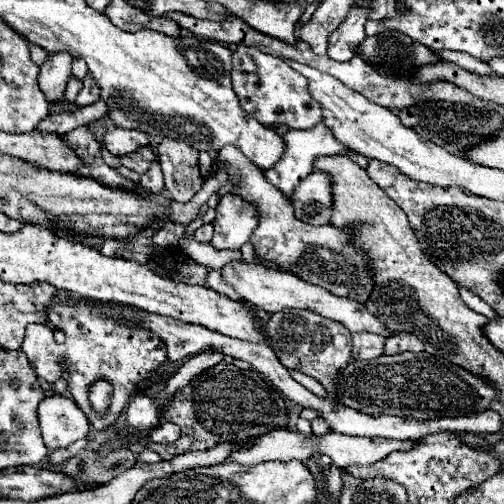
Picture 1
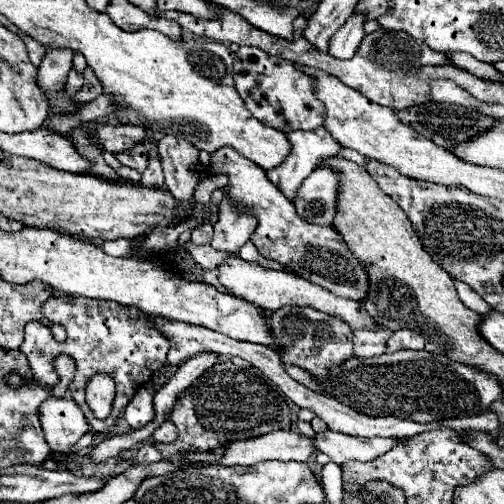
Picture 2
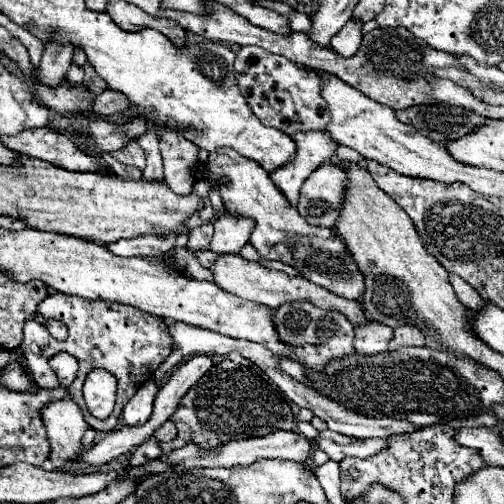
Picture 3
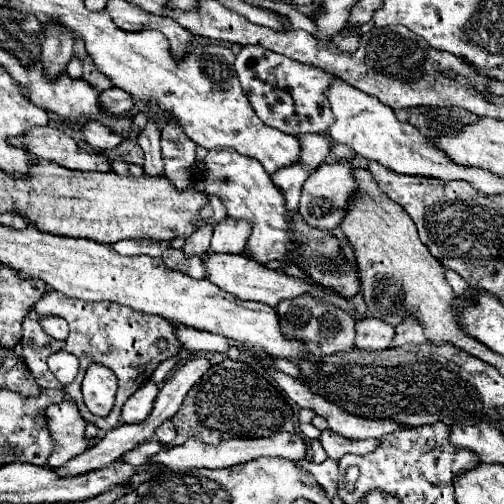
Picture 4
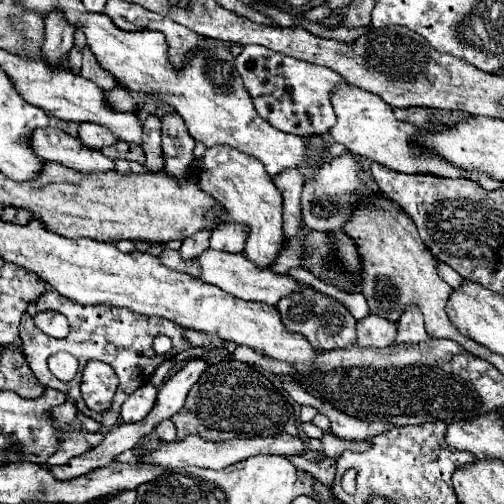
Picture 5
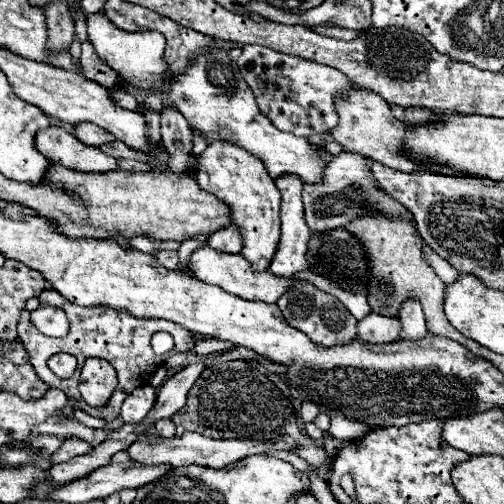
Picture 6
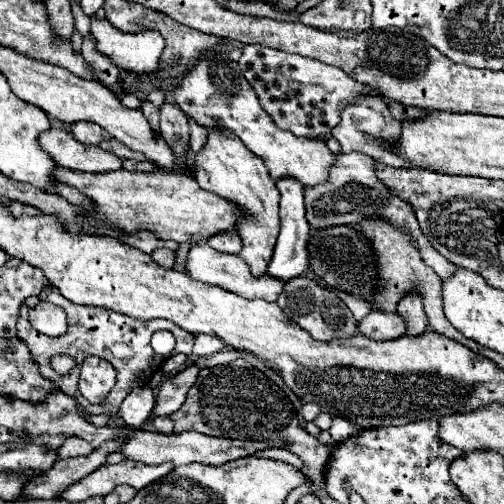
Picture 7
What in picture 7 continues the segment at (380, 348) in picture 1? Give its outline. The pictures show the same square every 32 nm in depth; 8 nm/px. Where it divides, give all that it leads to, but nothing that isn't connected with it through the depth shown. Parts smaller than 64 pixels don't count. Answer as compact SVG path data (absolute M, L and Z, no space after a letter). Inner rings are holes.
M372 310L358 326L364 336L374 340L392 340L406 332L406 320L398 312L380 312Z

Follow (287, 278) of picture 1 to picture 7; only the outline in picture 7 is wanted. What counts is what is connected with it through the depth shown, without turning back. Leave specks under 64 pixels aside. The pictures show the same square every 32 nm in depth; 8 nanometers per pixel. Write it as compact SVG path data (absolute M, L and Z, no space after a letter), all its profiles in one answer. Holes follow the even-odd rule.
M208 242L206 244L198 244L198 246L192 246L188 250L186 272L194 280L208 282L208 284L218 284L218 286L228 288L230 292L236 292L238 296L244 296L244 298L264 298L264 300L272 300L274 302L276 296L282 292L282 286L284 286L282 280L272 280L268 274L254 278L250 274L248 264L244 264L244 260L240 260L240 256L216 252Z

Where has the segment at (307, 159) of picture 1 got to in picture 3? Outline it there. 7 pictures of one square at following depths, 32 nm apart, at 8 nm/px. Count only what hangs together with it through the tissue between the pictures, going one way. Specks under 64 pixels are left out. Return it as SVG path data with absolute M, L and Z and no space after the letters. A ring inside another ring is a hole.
M298 132L292 134L292 138L298 144L296 160L292 164L278 168L270 174L272 182L282 190L282 194L288 198L290 206L298 204L300 188L304 180L324 162L328 162L336 150L336 142L328 136L328 132Z

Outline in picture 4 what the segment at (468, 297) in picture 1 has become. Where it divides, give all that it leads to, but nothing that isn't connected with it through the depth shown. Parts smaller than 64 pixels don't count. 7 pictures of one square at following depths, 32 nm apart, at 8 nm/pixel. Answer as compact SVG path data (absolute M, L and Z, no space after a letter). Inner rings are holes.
M444 268L444 278L446 278L446 282L454 288L454 292L464 292L464 286L468 286L466 282L464 282L464 278L460 278L456 272L452 272L450 268Z

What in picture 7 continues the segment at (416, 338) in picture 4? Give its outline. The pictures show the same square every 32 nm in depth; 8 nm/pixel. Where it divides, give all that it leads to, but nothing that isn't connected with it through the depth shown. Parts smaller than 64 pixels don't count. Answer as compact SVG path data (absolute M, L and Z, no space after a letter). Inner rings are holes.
M412 290L406 292L402 296L402 300L398 302L398 312L404 314L404 318L408 320L408 332L406 334L420 334L426 330L426 314L424 314L424 306L422 306L422 296Z

